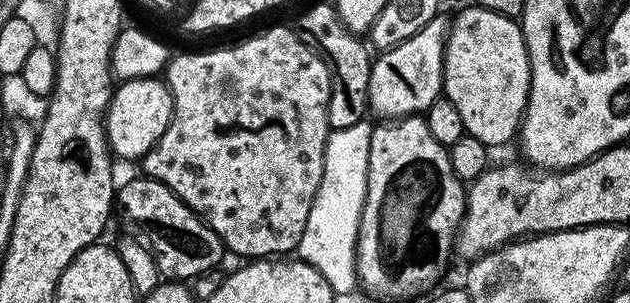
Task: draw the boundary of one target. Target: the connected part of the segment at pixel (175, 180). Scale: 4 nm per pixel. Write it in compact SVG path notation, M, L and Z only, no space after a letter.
M275 26L272 30L267 30L264 34L255 34L252 38L247 38L244 42L239 42L236 46L227 46L224 50L207 50L204 54L179 54L170 59L165 71L165 81L169 89L171 89L171 95L173 96L173 112L171 113L171 122L165 128L165 132L161 136L161 140L155 147L153 147L148 154L143 155L141 159L141 165L143 165L142 173L149 178L156 178L161 184L165 184L165 188L169 188L181 201L188 206L191 210L194 210L204 222L207 223L209 228L213 228L213 232L217 232L217 236L221 239L224 247L228 251L231 250L235 254L240 254L243 260L267 260L272 256L287 256L290 252L298 251L301 244L301 236L305 232L305 220L309 220L309 208L313 208L313 200L317 196L317 188L321 184L321 176L323 175L323 157L325 156L325 144L327 143L327 135L331 130L329 124L329 100L331 99L331 68L330 65L304 39L300 38L298 33L294 29L286 30L283 26Z

